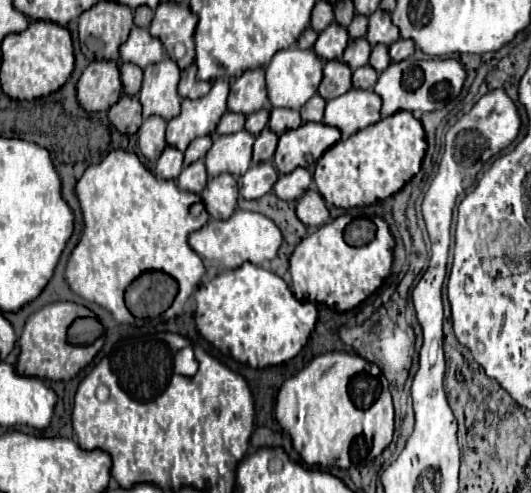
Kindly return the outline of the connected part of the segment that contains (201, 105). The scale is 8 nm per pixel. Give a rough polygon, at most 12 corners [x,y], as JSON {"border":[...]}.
{"border":[[228,81],[184,99],[168,121],[166,141],[184,151],[190,141],[214,135],[226,111]]}

